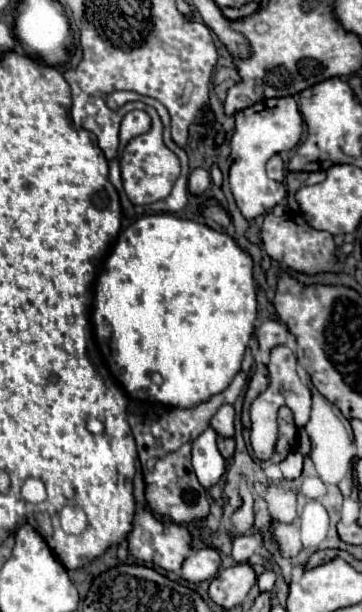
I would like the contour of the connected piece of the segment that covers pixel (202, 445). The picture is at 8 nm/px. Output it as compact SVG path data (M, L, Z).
M208 427L194 441L194 445L192 445L192 465L194 465L198 481L206 489L210 489L212 485L216 485L222 479L222 475L226 471L226 461L216 447L216 431L212 427Z

